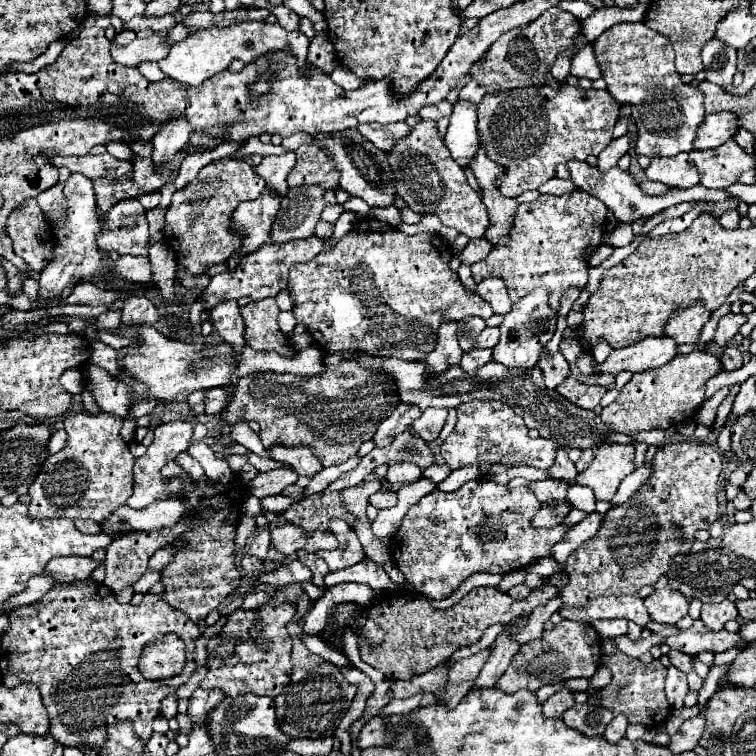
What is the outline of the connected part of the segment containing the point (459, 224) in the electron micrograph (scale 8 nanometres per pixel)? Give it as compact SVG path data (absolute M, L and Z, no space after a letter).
M421 120L411 132L393 144L393 148L387 152L387 160L393 172L395 188L399 198L407 202L407 206L425 216L435 214L439 216L443 226L455 228L459 234L465 234L467 238L483 238L485 230L489 226L487 208L479 194L467 184L467 176L459 164L451 158L443 138L439 136L437 122Z

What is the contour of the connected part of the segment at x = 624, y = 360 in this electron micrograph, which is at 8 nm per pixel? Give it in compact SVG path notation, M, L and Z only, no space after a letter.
M645 338L643 342L637 342L629 348L613 350L605 362L593 366L593 374L613 374L617 376L621 370L629 372L643 372L649 368L659 368L667 364L675 356L677 342L671 342L671 338Z

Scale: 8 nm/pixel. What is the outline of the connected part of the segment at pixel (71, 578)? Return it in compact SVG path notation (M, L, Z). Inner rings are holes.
M59 556L53 558L47 564L45 574L55 576L61 582L75 582L75 580L87 580L91 576L91 572L103 562L93 560L91 556L83 558L83 556Z

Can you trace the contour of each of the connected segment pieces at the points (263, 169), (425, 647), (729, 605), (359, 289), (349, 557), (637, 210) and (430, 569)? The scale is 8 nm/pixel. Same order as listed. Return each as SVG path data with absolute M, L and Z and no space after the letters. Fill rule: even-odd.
M285 152L281 156L265 156L263 162L255 168L261 178L265 178L267 186L279 190L279 194L287 194L287 174L293 170L297 158L295 152Z
M549 584L531 590L529 598L517 602L497 588L475 588L453 608L435 610L427 602L427 598L421 598L419 594L413 594L409 590L383 592L379 600L367 606L367 612L387 632L387 642L383 642L379 650L363 650L361 658L369 666L383 672L389 680L411 680L413 676L423 674L423 670L431 670L431 666L437 666L439 662L447 660L455 650L475 644L489 626L507 626L513 622L513 618L533 612L533 608L545 604L557 594L559 590Z
M723 600L719 604L703 604L703 610L701 610L701 622L713 632L723 630L723 624L729 620L735 620L737 616L739 616L737 608L731 600Z
M361 220L345 234L329 252L317 254L313 260L293 266L289 270L289 290L295 300L295 318L305 322L313 340L327 352L365 352L369 356L393 356L409 362L425 360L435 350L439 326L465 316L479 316L487 320L493 316L491 306L479 294L463 288L457 272L449 268L453 252L439 236L419 232L407 236L401 230L381 220Z
M331 518L329 528L337 534L341 548L335 550L335 552L319 552L319 556L329 564L331 572L335 572L337 568L353 566L355 562L359 562L359 560L365 558L363 548L359 544L359 538L357 538L357 534L353 534L353 530L347 524L347 520L343 520L343 518Z
M567 162L569 170L571 170L571 180L585 192L593 194L595 198L599 198L607 208L613 210L615 218L619 220L619 224L633 224L635 220L639 218L645 218L645 216L651 216L651 214L657 214L669 206L675 206L679 202L691 202L691 200L703 200L703 202L723 202L723 200L729 200L729 194L725 190L711 190L711 188L705 188L701 184L697 184L695 188L687 188L687 190L669 190L661 196L649 196L649 194L643 194L641 188L633 182L633 178L619 170L619 168L611 168L607 174L599 172L599 168L593 168L593 166L587 166L587 162Z
M485 478L469 480L455 492L435 490L423 496L417 504L413 504L407 510L399 526L399 534L395 532L395 536L391 538L391 552L393 552L395 564L405 574L405 580L409 584L413 584L419 592L435 600L451 596L455 588L473 572L507 574L507 572L525 568L535 558L551 556L553 546L557 542L563 542L567 532L571 530L571 526L533 528L531 518L535 516L537 506L539 506L539 500L525 486L509 490L507 486L499 486L493 480L485 480Z

